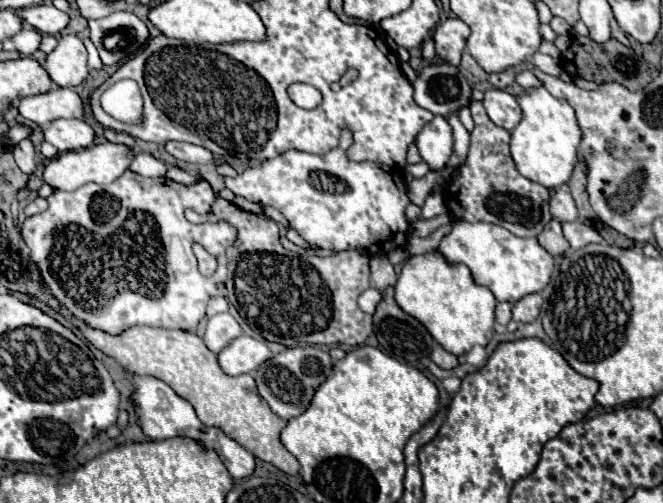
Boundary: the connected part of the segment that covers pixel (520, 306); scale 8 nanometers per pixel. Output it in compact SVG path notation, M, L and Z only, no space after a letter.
M532 293L532 295L526 295L522 297L514 309L512 309L512 319L514 321L520 321L520 323L530 323L538 317L540 313L540 307L542 307L542 297L538 293Z

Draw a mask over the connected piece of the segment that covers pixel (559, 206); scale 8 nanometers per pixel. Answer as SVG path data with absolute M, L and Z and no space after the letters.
M558 189L554 193L554 197L550 199L550 213L552 213L552 217L560 219L562 223L564 221L576 221L578 211L576 211L572 195L566 189Z

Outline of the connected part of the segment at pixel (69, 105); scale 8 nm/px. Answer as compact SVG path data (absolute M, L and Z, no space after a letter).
M54 87L48 93L24 97L18 105L18 111L24 119L34 121L40 127L46 127L52 119L84 119L82 99L72 89Z

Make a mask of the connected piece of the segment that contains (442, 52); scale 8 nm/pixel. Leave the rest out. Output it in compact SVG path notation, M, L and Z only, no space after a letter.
M458 17L446 19L444 23L440 23L436 27L436 31L432 35L434 45L436 45L436 55L442 61L448 61L450 65L458 67L460 55L468 41L468 35L470 35L470 29L462 19L458 19Z

